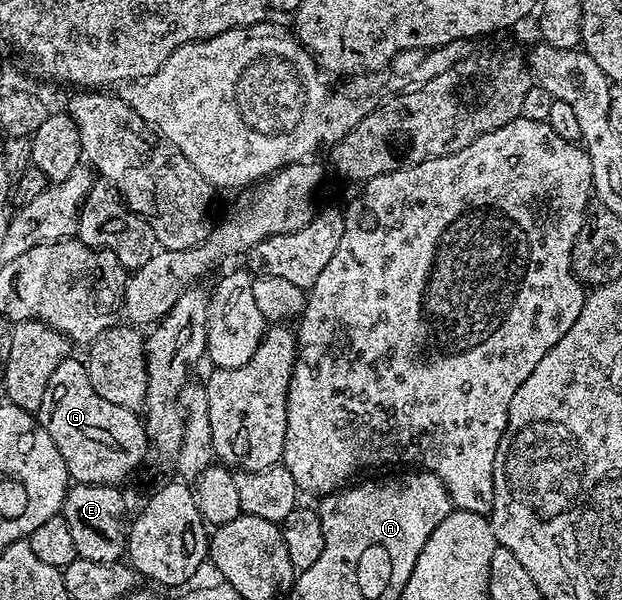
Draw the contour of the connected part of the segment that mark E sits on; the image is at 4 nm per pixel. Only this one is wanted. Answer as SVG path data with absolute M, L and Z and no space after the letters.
M87 482L71 485L67 489L60 513L68 520L68 528L72 531L72 540L76 543L76 552L80 558L93 562L116 562L126 554L126 498L118 490L121 489L114 484L97 486Z

